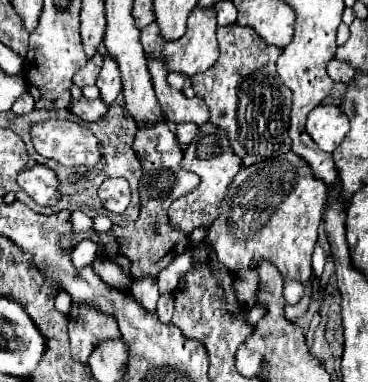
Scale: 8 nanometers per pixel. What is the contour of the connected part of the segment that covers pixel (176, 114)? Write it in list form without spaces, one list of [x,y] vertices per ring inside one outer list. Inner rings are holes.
[[[148,59],[148,69],[152,71],[152,83],[154,83],[154,91],[158,97],[158,103],[164,111],[164,117],[168,121],[174,123],[196,123],[198,127],[202,127],[204,123],[210,121],[210,111],[206,107],[204,101],[200,101],[198,97],[188,99],[180,89],[174,89],[166,83],[166,75],[168,71],[164,71],[164,63],[150,61]]]

